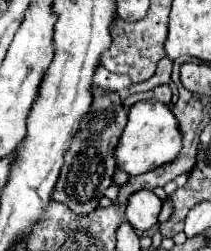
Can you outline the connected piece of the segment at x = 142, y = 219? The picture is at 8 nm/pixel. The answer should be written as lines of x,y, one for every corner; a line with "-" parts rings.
141,189
133,193
127,203
127,221
137,231
149,231
157,223
159,211
161,211
161,199
153,191

